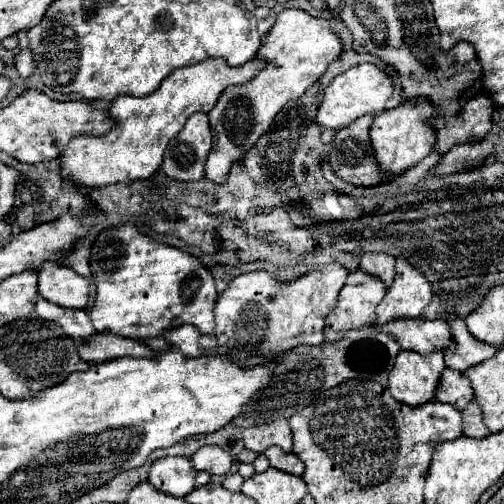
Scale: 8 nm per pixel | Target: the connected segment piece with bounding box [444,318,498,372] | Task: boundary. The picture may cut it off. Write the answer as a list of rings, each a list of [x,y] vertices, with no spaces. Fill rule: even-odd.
[[[452,318],[446,320],[446,324],[452,328],[452,342],[454,342],[454,348],[444,348],[444,358],[448,368],[464,372],[466,368],[480,364],[496,354],[498,348],[492,344],[484,344],[482,340],[476,340],[468,332],[464,320]]]

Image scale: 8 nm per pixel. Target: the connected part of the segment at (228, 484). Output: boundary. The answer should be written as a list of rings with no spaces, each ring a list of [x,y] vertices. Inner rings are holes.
[[[234,472],[234,474],[228,474],[228,476],[224,476],[224,480],[222,480],[222,486],[224,486],[226,490],[230,490],[230,492],[240,492],[242,480],[244,480],[244,478],[242,478],[238,472]]]

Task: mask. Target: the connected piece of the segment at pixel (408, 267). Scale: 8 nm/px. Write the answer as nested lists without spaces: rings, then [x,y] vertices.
[[[404,256],[396,258],[396,278],[386,290],[384,300],[376,306],[380,324],[394,318],[416,318],[432,300],[432,286],[426,276],[414,268]]]

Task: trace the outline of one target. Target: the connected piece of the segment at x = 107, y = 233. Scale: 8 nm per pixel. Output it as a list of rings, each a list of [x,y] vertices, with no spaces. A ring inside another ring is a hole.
[[[136,224],[106,228],[96,236],[92,242],[90,272],[96,284],[96,298],[90,308],[96,332],[152,338],[182,324],[192,324],[204,334],[212,334],[216,328],[212,310],[218,292],[210,268],[180,248],[152,244]]]

